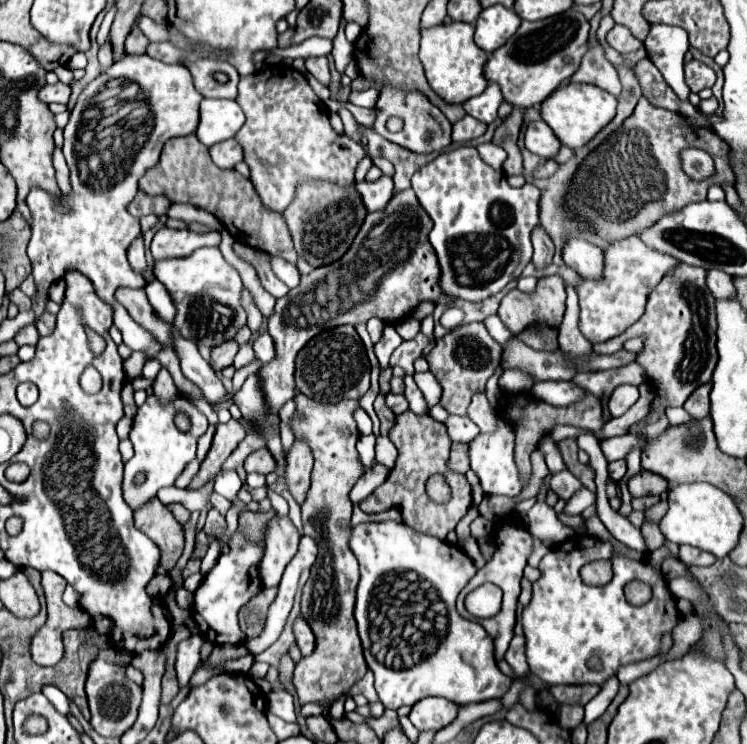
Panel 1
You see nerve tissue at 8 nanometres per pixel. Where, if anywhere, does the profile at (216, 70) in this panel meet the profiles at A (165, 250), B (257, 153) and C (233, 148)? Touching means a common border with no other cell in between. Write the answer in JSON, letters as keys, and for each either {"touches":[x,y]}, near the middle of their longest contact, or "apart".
{"A":"apart","B":{"touches":[237,87]},"C":"apart"}

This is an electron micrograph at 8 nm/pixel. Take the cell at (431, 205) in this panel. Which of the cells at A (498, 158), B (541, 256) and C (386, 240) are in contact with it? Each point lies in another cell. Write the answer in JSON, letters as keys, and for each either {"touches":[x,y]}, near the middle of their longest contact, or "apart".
{"A":{"touches":[486,162]},"B":{"touches":[531,242]},"C":{"touches":[430,243]}}

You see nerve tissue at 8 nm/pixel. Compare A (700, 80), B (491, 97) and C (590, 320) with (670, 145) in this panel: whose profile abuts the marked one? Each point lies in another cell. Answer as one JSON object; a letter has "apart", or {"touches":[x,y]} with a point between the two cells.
{"A":"apart","B":"apart","C":{"touches":[624,237]}}

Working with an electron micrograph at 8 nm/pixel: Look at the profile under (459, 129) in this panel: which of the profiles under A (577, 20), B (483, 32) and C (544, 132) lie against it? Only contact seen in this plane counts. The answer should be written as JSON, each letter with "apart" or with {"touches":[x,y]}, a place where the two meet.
{"A":"apart","B":"apart","C":"apart"}

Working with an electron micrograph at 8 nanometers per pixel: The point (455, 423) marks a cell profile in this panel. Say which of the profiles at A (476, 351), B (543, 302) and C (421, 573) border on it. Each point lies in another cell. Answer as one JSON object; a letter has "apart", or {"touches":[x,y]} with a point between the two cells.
{"A":{"touches":[458,414]},"B":"apart","C":"apart"}

